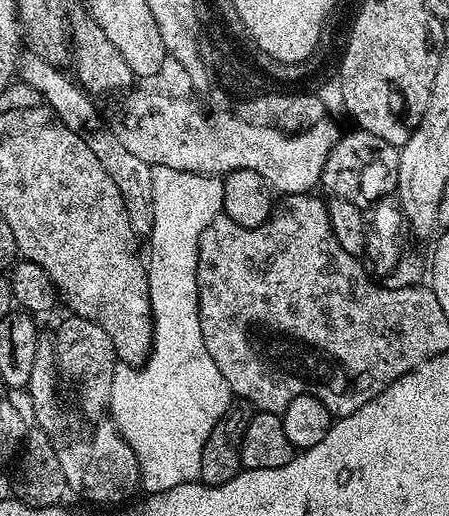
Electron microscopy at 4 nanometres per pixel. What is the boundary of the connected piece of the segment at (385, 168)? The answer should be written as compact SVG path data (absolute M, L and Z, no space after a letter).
M360 128L354 131L344 133L330 150L324 162L320 185L334 198L348 200L353 206L369 208L396 191L400 149L374 133Z

